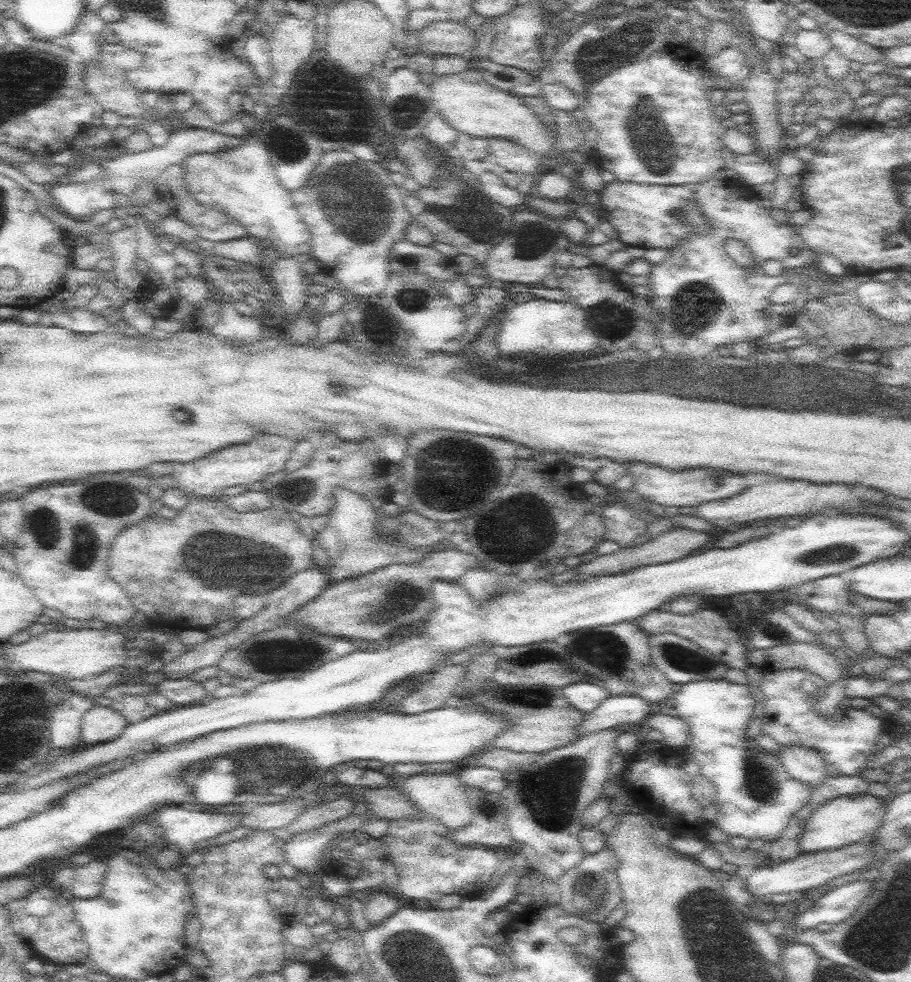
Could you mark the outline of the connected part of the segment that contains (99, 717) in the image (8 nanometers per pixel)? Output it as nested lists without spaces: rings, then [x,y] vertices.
[[[95,704],[83,716],[80,746],[76,749],[83,750],[84,746],[94,747],[94,745],[111,742],[118,738],[128,725],[127,718],[111,706]]]

